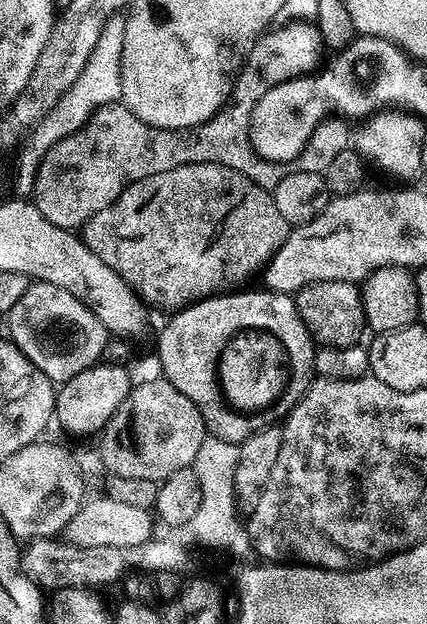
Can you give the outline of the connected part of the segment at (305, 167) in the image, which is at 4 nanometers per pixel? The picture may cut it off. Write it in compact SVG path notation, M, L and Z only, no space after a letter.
M292 21L281 27L284 27L281 31L272 29L261 36L260 42L254 45L248 59L240 66L232 96L218 114L202 125L177 131L162 129L139 119L123 102L99 107L82 129L54 145L54 149L42 157L30 196L38 213L42 213L50 225L80 229L90 217L94 217L94 213L102 213L102 209L106 209L106 205L115 201L134 181L195 163L217 163L229 167L250 177L254 185L269 189L276 187L278 181L291 171L322 173L326 165L332 164L337 153L349 150L350 131L348 133L348 125L341 118L330 117L320 123L302 153L288 163L266 161L250 141L250 117L254 105L258 105L261 91L269 91L274 85L297 75L315 72L322 52L320 31L315 22Z

